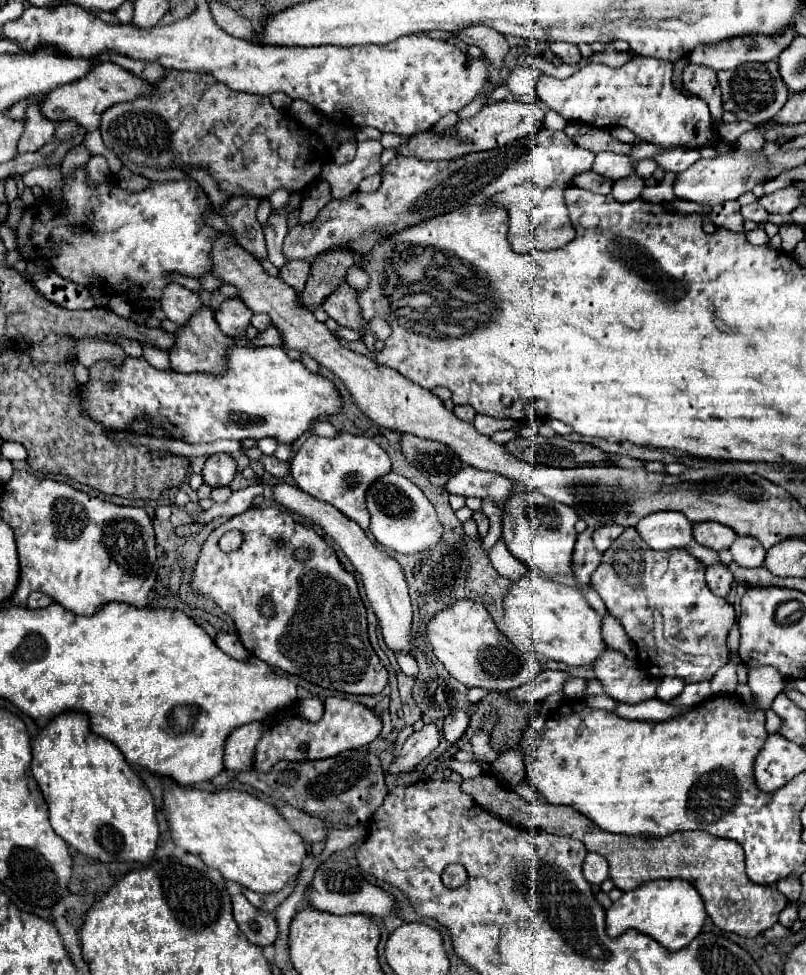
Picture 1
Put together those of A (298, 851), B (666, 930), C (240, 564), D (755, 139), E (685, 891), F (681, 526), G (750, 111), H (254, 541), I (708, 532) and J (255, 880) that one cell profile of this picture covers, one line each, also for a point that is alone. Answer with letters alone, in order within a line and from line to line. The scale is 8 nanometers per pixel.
A J
B E
C H
D
F
G
I

